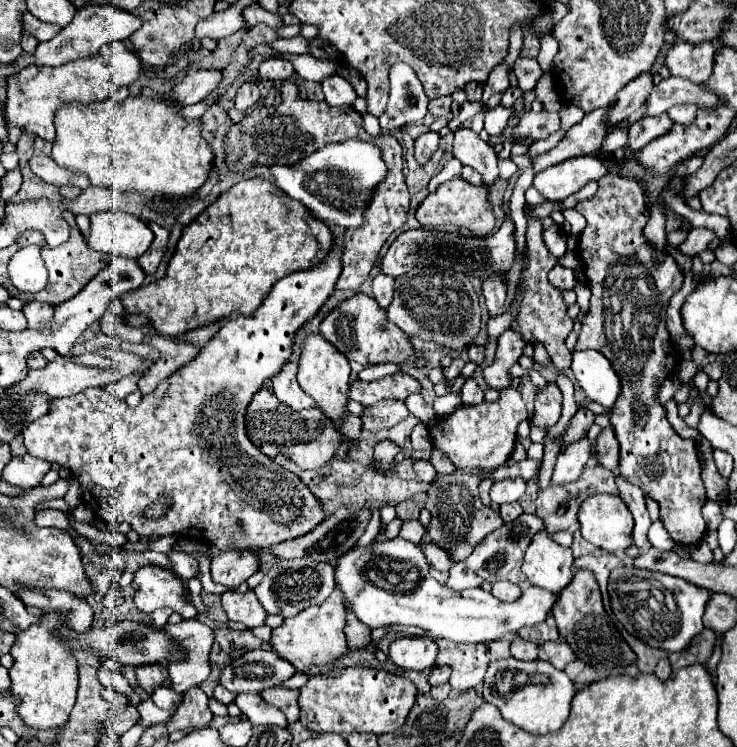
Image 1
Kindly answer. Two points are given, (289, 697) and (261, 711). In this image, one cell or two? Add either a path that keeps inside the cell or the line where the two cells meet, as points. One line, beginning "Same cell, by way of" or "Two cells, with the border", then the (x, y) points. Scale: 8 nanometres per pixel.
Two cells, with the border (260, 694), (260, 697), (262, 697), (262, 699), (264, 699), (266, 703), (269, 703), (270, 705), (277, 707), (286, 716), (289, 725)

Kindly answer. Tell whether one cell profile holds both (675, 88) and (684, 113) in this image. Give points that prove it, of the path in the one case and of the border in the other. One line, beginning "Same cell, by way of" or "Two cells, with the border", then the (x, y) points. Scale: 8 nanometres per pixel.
Two cells, with the border (667, 112), (667, 110), (670, 109), (670, 107), (673, 107), (674, 105), (679, 105), (680, 103), (690, 102), (697, 106), (697, 108)

